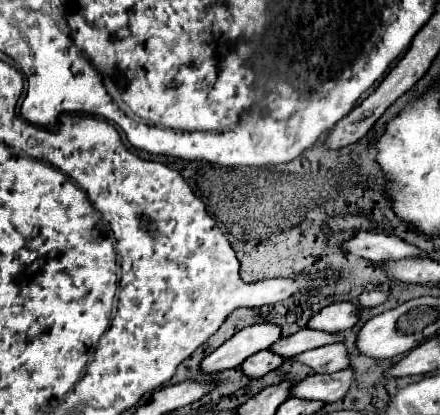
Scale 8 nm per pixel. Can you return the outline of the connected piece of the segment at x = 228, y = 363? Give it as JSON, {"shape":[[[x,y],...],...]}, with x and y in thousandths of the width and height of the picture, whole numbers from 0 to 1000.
{"shape":[[[584,781],[552,790],[511,829],[502,829],[489,848],[466,858],[452,887],[466,901],[539,887],[557,863],[566,863],[589,843],[607,843],[611,829],[630,824],[634,814],[639,814],[639,795],[625,781]]]}

